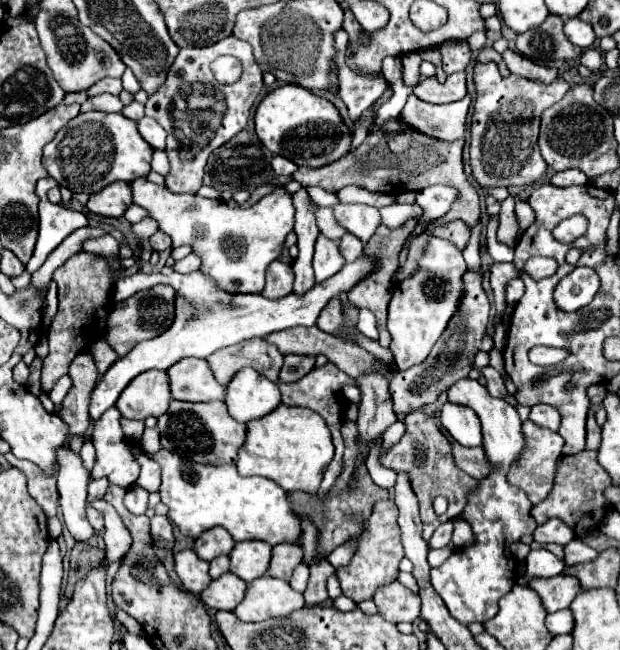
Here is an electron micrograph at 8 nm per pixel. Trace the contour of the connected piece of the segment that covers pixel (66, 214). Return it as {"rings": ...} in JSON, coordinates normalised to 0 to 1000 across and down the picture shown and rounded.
{"rings":[[[84,274],[61,277],[58,298],[65,305],[65,360],[55,378],[55,391],[42,406],[42,415],[55,422],[74,400],[74,394],[119,354],[142,348],[142,335],[132,326],[119,326],[106,317],[94,317],[77,311],[77,292],[84,292],[90,280]]]}

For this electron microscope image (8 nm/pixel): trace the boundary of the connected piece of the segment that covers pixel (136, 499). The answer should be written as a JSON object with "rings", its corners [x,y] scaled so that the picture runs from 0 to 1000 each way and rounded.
{"rings":[[[223,745],[210,748],[206,760],[203,760],[203,782],[213,791],[232,791],[239,782],[239,754],[232,754]]]}

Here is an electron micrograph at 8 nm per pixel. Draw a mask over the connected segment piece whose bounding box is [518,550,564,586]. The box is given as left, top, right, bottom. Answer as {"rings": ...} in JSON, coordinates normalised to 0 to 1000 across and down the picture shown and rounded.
{"rings":[[[855,846],[848,858],[848,877],[835,889],[835,898],[852,902],[858,889],[890,889],[906,883],[906,877],[910,877],[910,865],[900,862],[894,852],[887,852],[884,846]]]}

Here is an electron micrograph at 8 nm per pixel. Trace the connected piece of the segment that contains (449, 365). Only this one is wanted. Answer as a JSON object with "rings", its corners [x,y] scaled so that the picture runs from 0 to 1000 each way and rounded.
{"rings":[[[781,412],[752,415],[752,422],[745,428],[748,452],[742,458],[742,471],[739,471],[735,483],[726,489],[719,508],[713,511],[713,517],[700,529],[690,551],[681,560],[665,563],[661,569],[642,572],[629,585],[629,603],[632,603],[639,637],[661,634],[665,628],[681,628],[681,625],[700,618],[710,609],[710,603],[723,600],[732,588],[752,582],[755,572],[761,569],[765,548],[774,538],[777,517],[781,517],[784,502],[790,495],[790,462],[787,462],[781,440],[777,440],[777,431],[781,431]]]}

